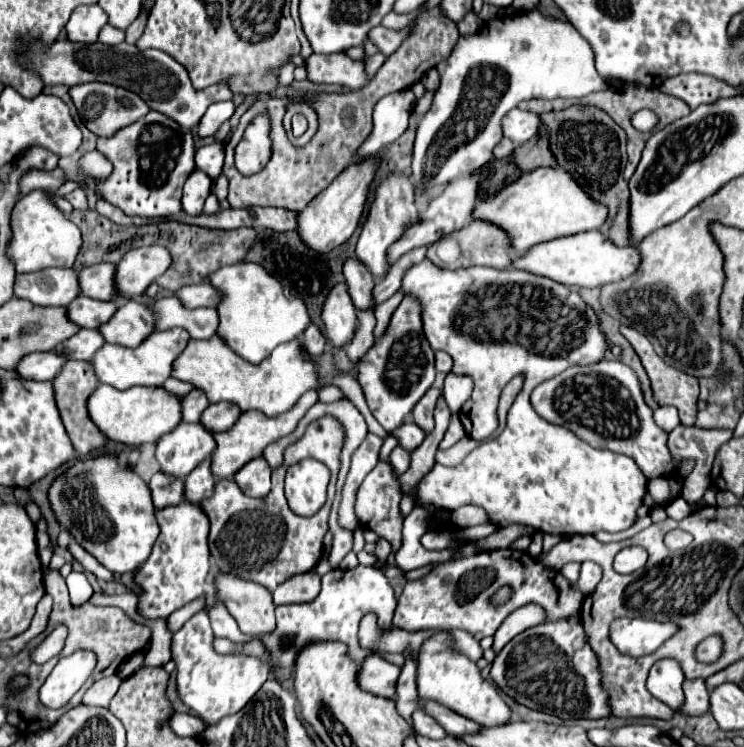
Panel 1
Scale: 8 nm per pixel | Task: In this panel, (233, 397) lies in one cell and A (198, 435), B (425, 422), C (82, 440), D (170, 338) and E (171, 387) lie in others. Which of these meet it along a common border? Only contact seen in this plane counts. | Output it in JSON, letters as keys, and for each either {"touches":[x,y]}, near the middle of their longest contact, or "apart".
{"A":"apart","B":"apart","C":"apart","D":{"touches":[177,356]},"E":{"touches":[182,381]}}

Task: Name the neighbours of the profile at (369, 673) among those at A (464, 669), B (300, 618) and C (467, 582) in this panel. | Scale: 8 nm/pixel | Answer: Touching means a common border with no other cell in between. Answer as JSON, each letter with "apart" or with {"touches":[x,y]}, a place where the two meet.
{"A":"apart","B":{"touches":[366,656]},"C":"apart"}

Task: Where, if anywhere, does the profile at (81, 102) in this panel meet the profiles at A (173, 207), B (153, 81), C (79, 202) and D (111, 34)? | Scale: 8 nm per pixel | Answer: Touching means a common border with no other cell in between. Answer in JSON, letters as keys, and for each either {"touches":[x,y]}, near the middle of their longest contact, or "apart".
{"A":{"touches":[125,126]},"B":{"touches":[117,85]},"C":"apart","D":"apart"}

